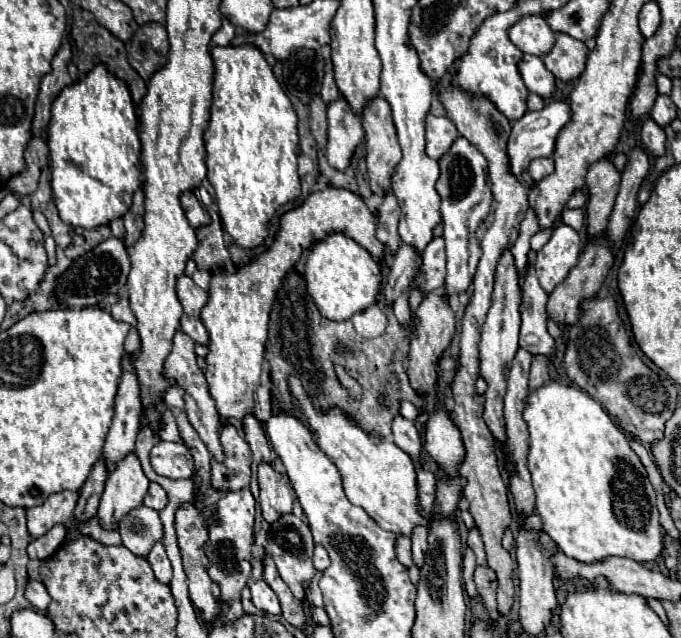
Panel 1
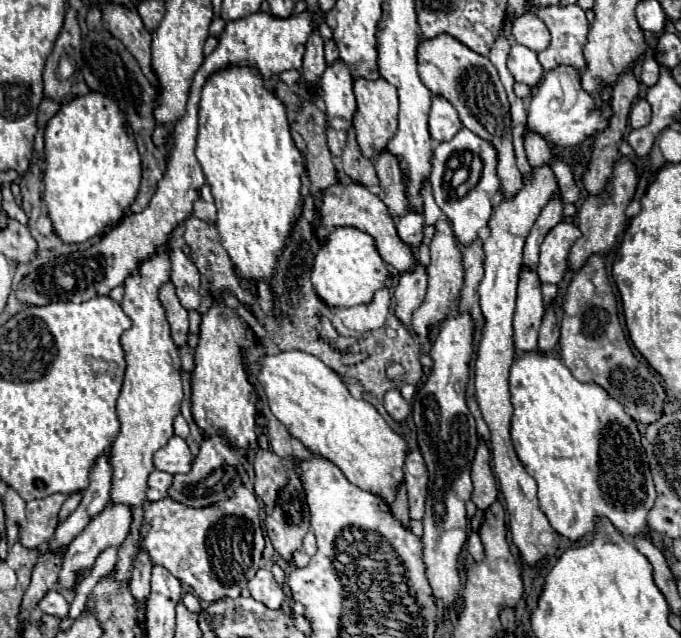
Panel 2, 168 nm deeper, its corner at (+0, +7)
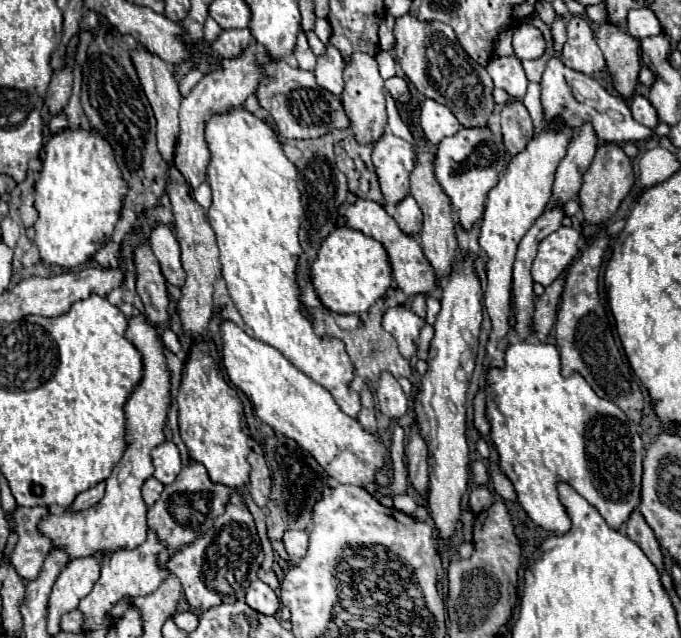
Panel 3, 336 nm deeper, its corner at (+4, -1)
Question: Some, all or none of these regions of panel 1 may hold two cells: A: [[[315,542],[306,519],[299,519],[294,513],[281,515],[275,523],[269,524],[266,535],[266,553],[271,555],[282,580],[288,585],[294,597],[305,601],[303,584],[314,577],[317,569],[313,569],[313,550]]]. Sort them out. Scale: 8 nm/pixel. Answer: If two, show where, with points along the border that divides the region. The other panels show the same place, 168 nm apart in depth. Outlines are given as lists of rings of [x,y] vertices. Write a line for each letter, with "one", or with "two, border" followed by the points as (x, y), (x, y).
A: one

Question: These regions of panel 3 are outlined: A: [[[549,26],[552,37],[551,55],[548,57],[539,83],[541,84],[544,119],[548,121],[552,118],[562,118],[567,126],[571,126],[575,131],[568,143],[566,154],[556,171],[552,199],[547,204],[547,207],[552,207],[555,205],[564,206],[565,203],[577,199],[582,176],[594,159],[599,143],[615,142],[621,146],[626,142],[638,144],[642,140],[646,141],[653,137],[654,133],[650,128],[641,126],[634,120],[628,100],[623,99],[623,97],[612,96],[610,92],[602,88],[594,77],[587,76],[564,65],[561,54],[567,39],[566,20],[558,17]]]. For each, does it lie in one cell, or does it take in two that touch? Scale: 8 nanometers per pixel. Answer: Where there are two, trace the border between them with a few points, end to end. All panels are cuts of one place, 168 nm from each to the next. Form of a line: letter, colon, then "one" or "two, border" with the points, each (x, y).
A: two, border (576, 131), (587, 121), (599, 142)

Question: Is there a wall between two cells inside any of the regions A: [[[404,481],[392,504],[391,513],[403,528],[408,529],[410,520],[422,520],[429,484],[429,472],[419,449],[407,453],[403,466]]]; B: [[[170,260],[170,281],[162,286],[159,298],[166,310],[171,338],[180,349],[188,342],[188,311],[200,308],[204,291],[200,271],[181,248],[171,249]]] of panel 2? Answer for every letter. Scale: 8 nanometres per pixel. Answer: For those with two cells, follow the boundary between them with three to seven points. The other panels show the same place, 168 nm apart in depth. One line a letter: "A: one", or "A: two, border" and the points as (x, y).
A: two, border (404, 482), (406, 505), (410, 519)
B: two, border (170, 280), (174, 287), (175, 296), (187, 311)

